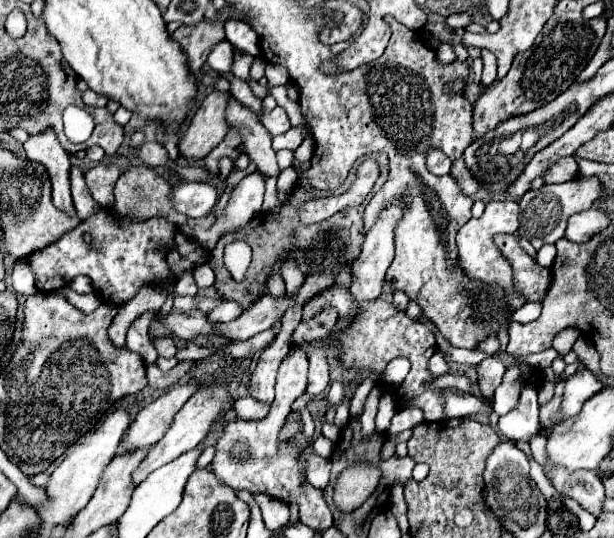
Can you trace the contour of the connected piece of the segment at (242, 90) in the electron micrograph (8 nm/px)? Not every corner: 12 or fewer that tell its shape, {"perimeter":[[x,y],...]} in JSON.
{"perimeter":[[224,74],[232,82],[232,96],[260,114],[262,100],[256,98],[250,86],[234,78]]}

